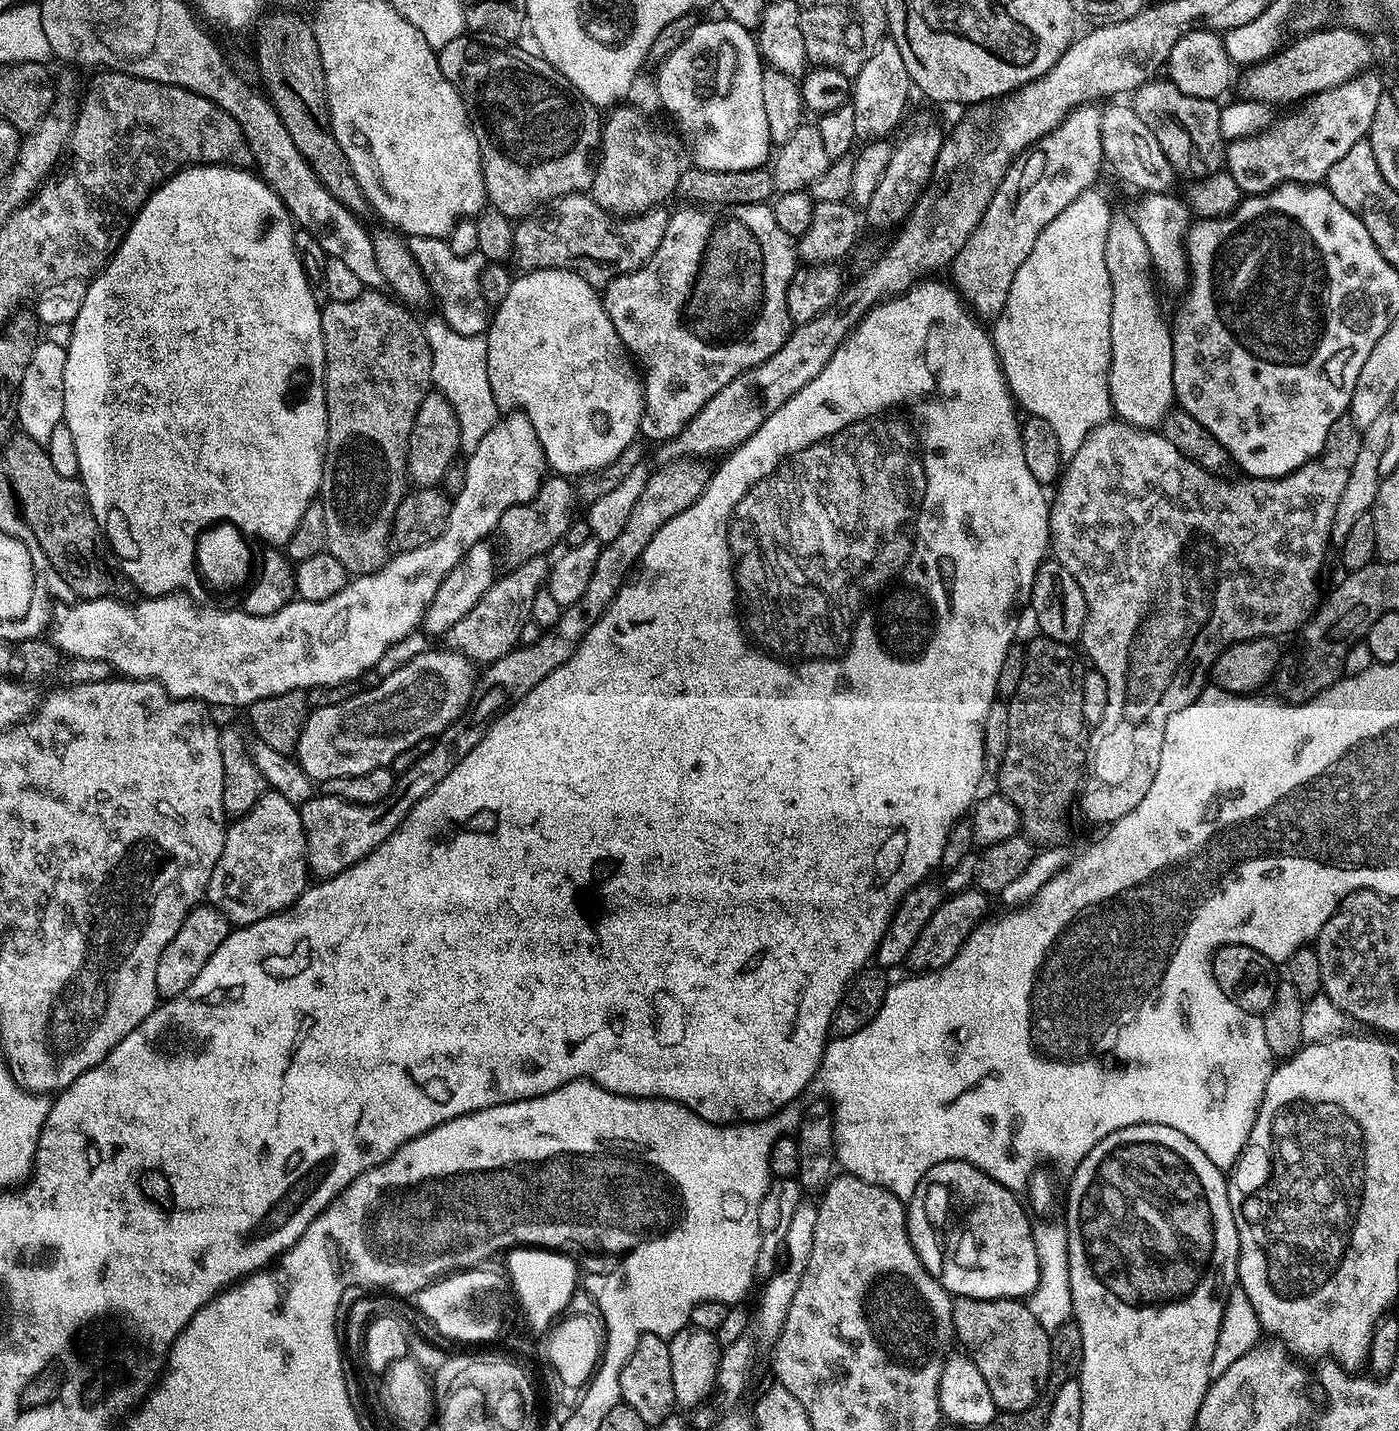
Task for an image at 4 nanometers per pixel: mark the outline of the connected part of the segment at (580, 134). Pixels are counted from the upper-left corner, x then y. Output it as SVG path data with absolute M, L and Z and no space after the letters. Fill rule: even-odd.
M468 34L454 38L442 46L438 55L442 74L458 90L478 138L487 203L503 216L523 218L533 215L539 204L548 206L562 196L587 193L592 187L600 151L601 109L581 96L562 73L535 51L496 52L476 60L471 38Z

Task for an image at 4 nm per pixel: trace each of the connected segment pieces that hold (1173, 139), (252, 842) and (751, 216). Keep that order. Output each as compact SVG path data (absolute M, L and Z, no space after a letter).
M1153 78L1136 89L1130 103L1138 118L1150 126L1150 134L1158 138L1158 146L1162 146L1162 154L1166 154L1173 169L1177 173L1190 172L1191 177L1199 177L1209 167L1207 164L1211 162L1216 147L1222 144L1220 108L1216 100L1182 94L1182 90L1172 85L1171 79L1160 79Z
M265 790L262 798L244 816L235 817L227 825L222 846L222 858L218 858L218 866L214 866L214 874L210 874L206 900L211 907L217 908L229 925L243 926L253 924L262 918L291 908L304 889L310 884L308 867L308 838L304 834L304 823L300 817L300 809L295 804L286 802L282 794Z
M767 203L739 204L723 210L705 210L700 206L695 207L673 211L668 218L666 234L662 234L662 246L654 250L654 254L638 271L622 274L603 285L602 288L606 314L610 314L610 322L614 322L614 330L618 330L618 338L622 338L629 353L635 357L642 369L644 413L640 419L639 435L645 436L643 437L645 441L667 442L676 437L696 417L698 410L702 410L702 406L706 406L706 402L710 402L710 398L714 398L714 394L718 394L718 390L726 386L726 382L734 382L738 374L758 367L762 362L766 362L766 358L770 358L770 354L778 354L778 350L784 345L789 332L794 327L790 314L786 310L786 290L790 286L790 278L798 267L798 244L790 234L786 234L786 231L778 226L773 209Z

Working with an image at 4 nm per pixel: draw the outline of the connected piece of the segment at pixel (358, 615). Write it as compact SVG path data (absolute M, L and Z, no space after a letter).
M519 410L501 415L490 434L486 434L486 438L471 449L469 456L472 457L464 464L465 486L452 500L444 533L434 538L434 542L426 542L426 546L418 546L409 552L397 551L377 572L349 579L347 586L334 594L334 598L326 598L322 602L296 598L278 610L278 614L269 616L252 616L243 610L200 612L196 605L199 603L187 594L144 598L141 604L111 598L80 600L73 608L55 609L54 643L61 653L68 655L69 652L69 657L81 660L98 658L102 662L110 662L121 677L155 680L168 691L169 696L178 700L199 700L209 706L247 706L278 694L341 684L347 680L359 681L365 671L376 666L394 642L421 627L424 611L428 609L438 586L446 574L458 566L470 546L487 541L488 535L496 532L502 514L506 514L510 506L530 502L546 479L546 461L538 434L534 434L528 415Z

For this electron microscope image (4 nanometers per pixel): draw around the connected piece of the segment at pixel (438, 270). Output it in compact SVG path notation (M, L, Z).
M413 236L407 241L418 266L431 286L431 295L440 299L439 315L462 335L484 336L490 323L490 304L480 289L480 275L486 261L481 252L469 250L465 256L456 256L447 239L438 236Z

